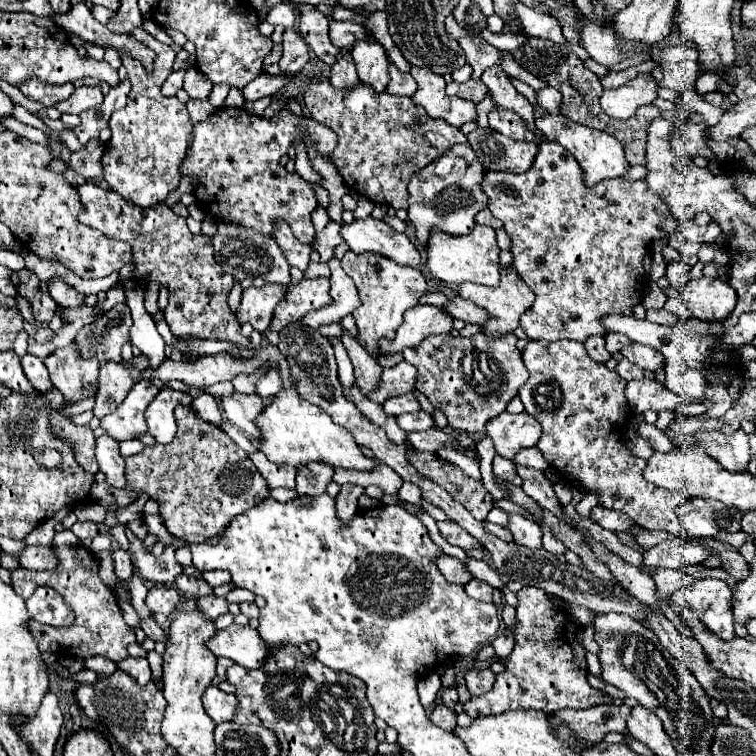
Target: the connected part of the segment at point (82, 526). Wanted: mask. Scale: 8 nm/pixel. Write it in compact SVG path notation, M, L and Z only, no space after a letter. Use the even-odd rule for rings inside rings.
M77 521L73 527L71 527L71 531L77 535L77 539L79 541L83 541L83 539L93 539L97 533L99 533L99 529L97 529L97 525L93 523L93 521Z

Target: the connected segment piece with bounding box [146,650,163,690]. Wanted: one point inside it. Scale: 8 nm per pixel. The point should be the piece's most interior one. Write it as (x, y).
(155, 660)

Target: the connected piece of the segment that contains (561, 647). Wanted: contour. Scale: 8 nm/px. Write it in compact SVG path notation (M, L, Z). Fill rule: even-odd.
M525 585L515 593L515 597L515 647L503 661L505 671L497 675L497 681L489 693L471 697L471 701L463 705L465 713L471 719L497 715L511 709L537 709L551 715L563 707L587 709L605 703L605 695L587 683L589 669L585 661L585 647L577 639L577 629L581 629L581 625L575 623L567 611L559 609L543 589Z

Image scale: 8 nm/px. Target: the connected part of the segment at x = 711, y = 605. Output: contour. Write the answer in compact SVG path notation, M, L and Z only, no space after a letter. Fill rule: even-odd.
M701 579L685 589L675 591L675 603L693 607L699 621L719 635L721 639L733 639L733 611L731 611L731 589L723 579Z

